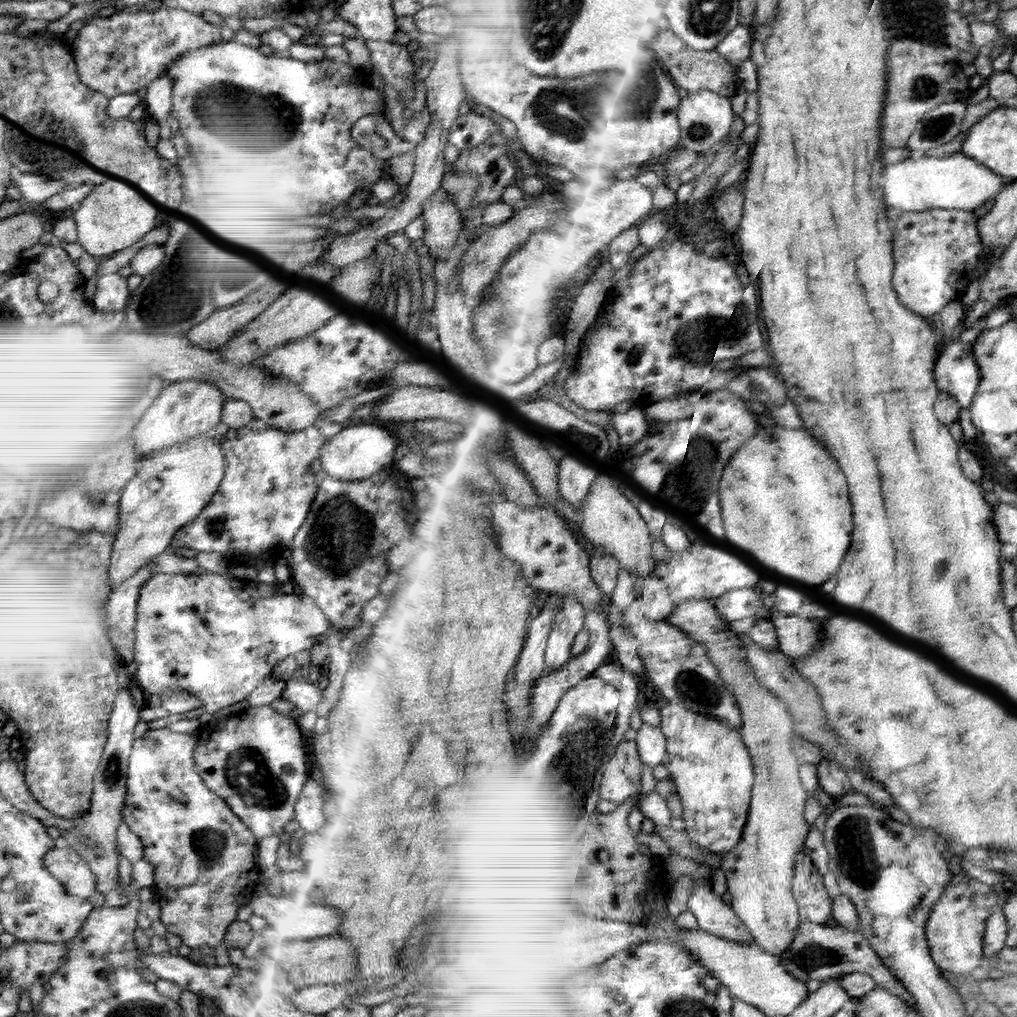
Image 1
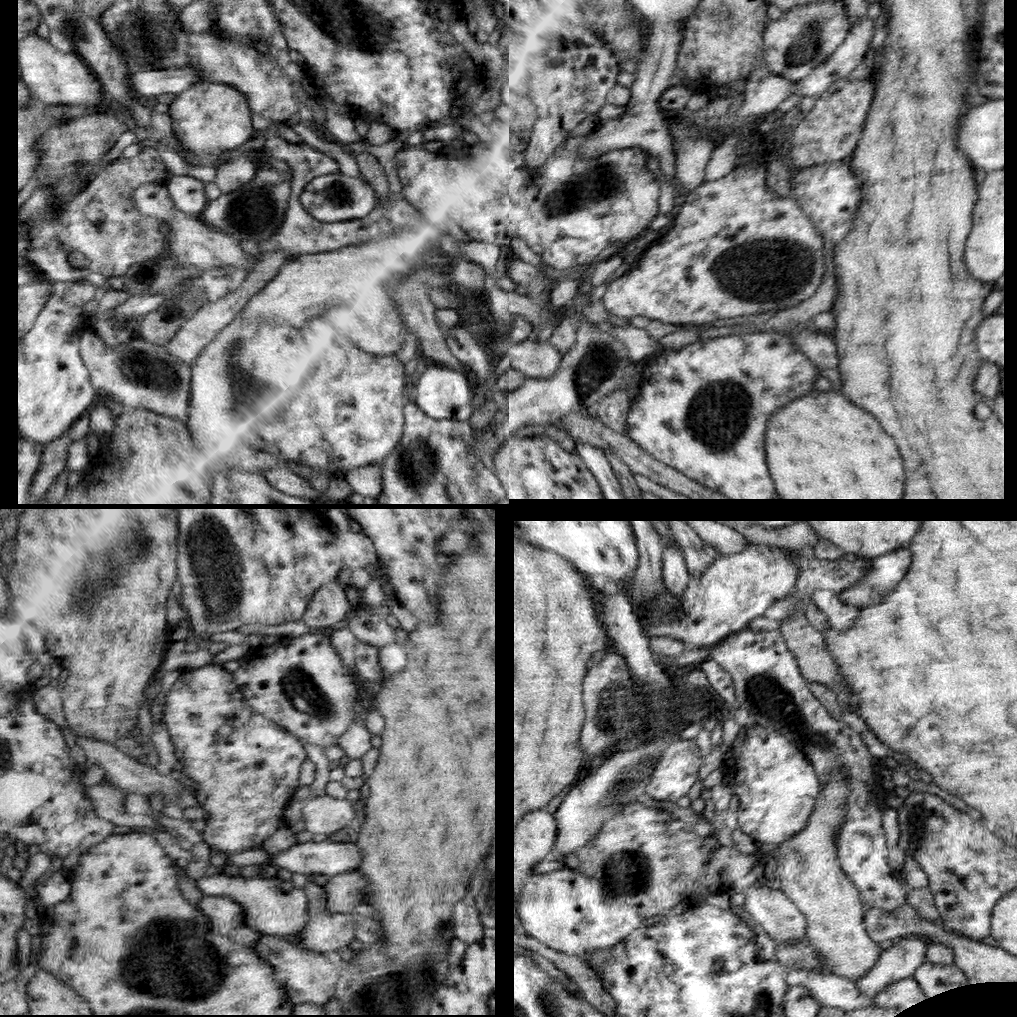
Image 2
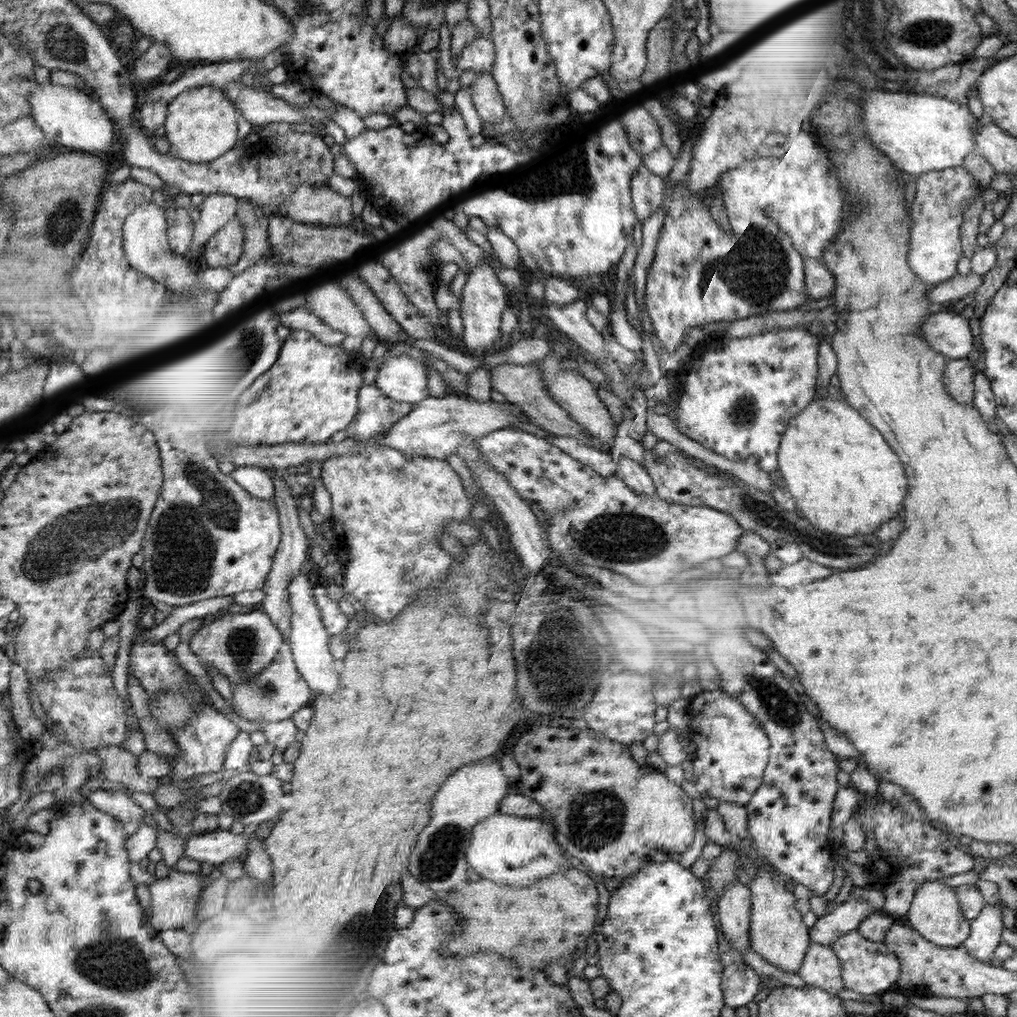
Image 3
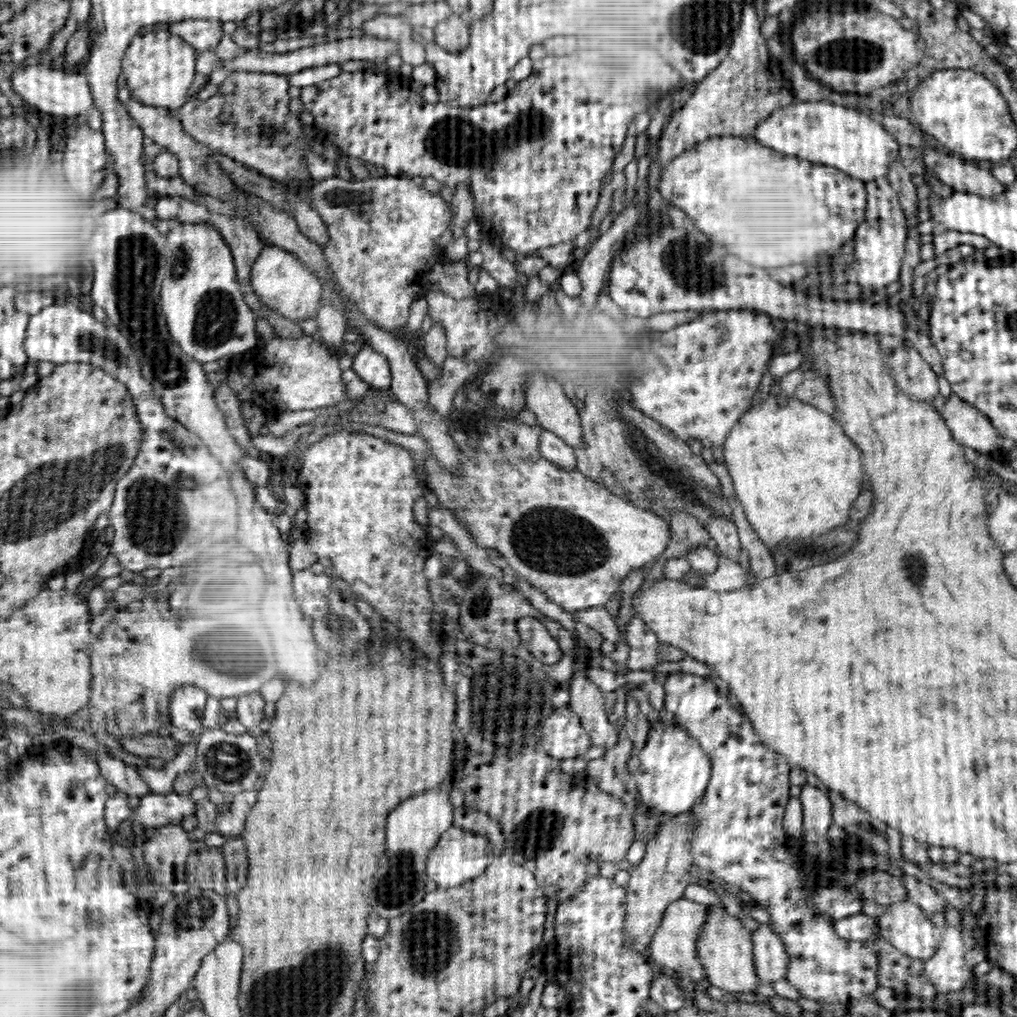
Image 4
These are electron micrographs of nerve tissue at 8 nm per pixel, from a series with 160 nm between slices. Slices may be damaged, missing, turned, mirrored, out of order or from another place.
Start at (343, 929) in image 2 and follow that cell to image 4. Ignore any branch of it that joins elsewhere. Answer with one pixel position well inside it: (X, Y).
(192, 924)

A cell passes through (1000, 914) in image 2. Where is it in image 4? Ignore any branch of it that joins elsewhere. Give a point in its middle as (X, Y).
(903, 925)

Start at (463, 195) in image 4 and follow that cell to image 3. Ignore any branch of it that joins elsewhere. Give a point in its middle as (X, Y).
(485, 294)

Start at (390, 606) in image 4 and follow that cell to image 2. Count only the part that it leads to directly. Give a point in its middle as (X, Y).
(433, 488)

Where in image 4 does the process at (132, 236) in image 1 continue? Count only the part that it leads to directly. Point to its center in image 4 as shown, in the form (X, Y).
(159, 68)

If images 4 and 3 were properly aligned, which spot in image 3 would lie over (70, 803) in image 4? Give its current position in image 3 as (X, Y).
(93, 853)

